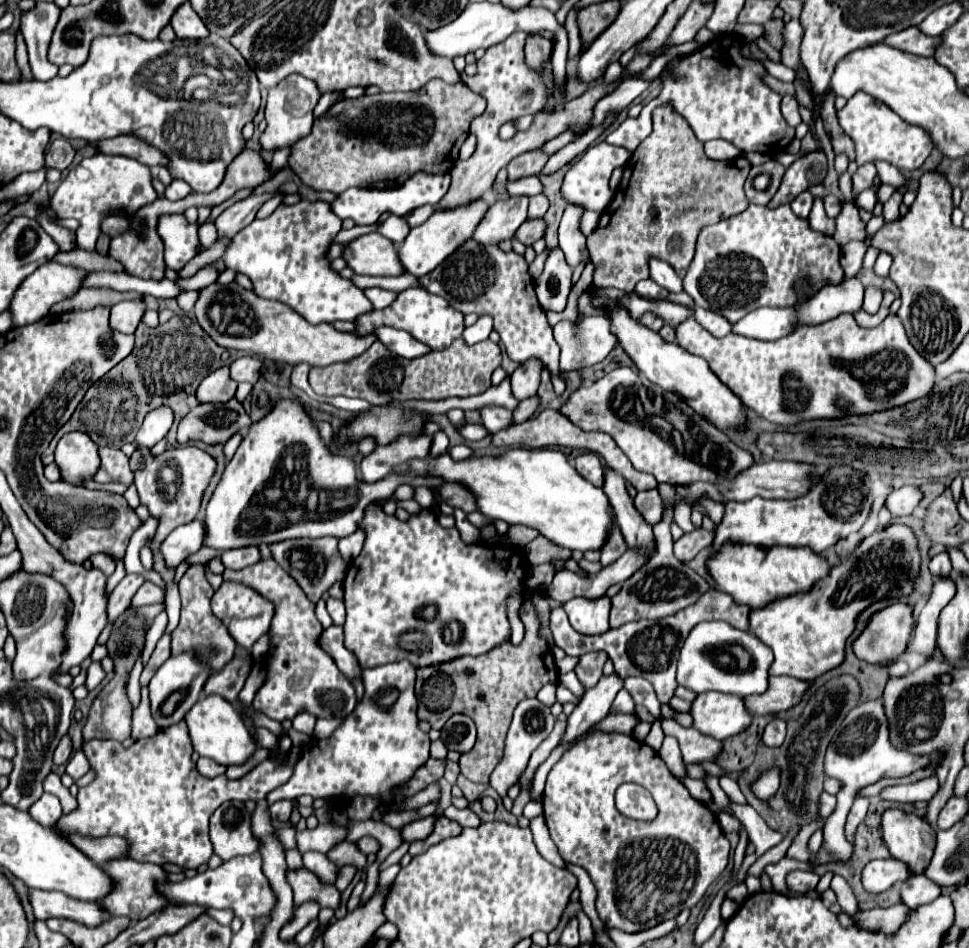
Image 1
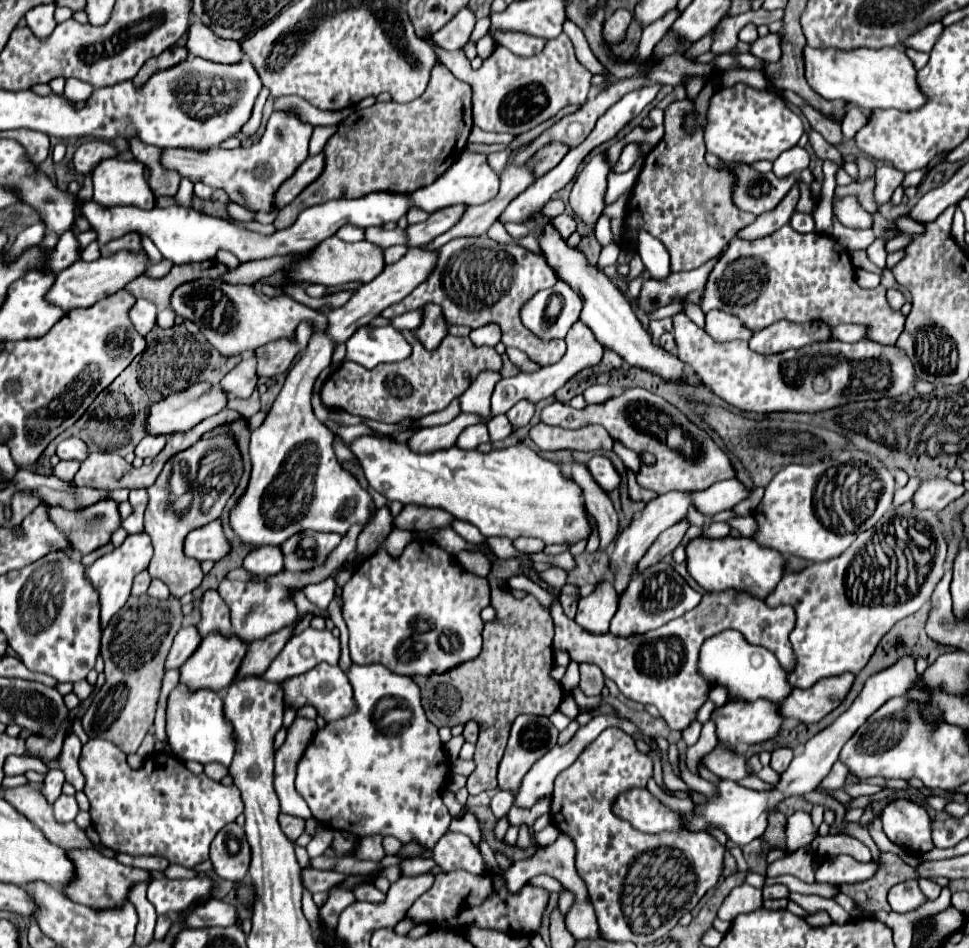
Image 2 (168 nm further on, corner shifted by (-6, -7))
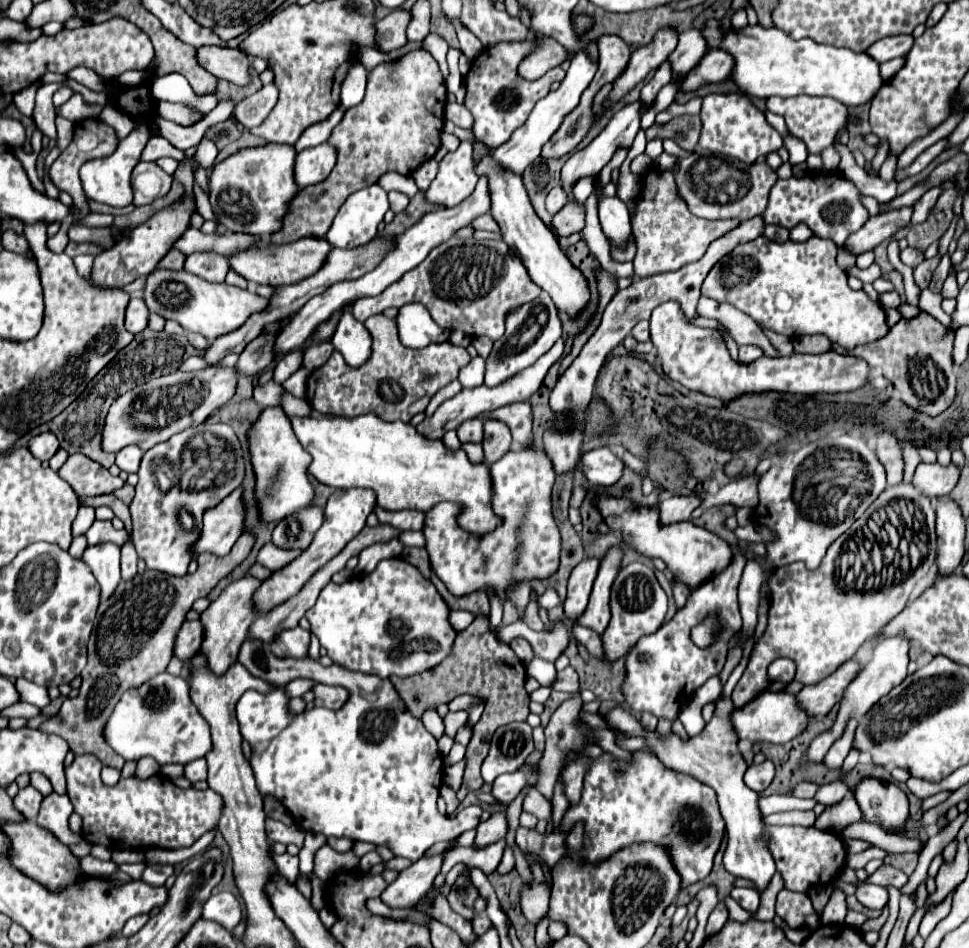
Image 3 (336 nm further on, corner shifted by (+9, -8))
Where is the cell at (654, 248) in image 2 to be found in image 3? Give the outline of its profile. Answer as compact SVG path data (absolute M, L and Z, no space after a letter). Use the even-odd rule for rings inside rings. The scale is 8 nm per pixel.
M606 197L598 201L598 213L604 235L620 249L626 249L632 239L630 213L624 201L618 197Z

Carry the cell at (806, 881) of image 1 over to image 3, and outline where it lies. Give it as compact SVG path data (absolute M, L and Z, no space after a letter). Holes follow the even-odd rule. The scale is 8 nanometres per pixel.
M734 887L730 891L730 897L734 897L744 909L748 911L756 911L758 905L760 905L760 893L752 891L752 889L740 889L740 887Z

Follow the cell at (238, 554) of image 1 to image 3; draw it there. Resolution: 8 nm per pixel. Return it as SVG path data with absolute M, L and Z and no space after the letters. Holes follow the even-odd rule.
M266 543L258 551L256 563L260 563L262 567L274 571L274 569L280 569L280 567L288 565L296 555L300 555L300 551L284 551L284 549L278 549L274 543Z

